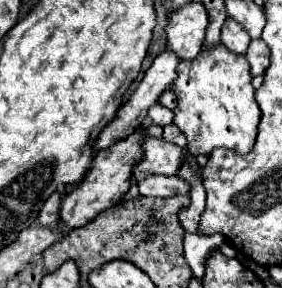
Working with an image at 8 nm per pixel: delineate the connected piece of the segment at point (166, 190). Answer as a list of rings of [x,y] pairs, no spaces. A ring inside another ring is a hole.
[[[146,177],[138,181],[140,195],[146,197],[172,197],[186,195],[190,191],[190,183],[180,177]]]

